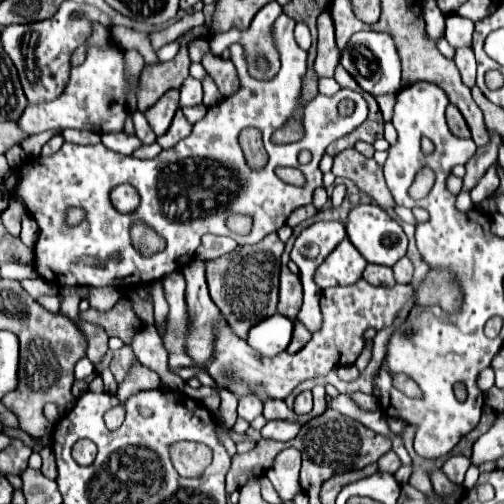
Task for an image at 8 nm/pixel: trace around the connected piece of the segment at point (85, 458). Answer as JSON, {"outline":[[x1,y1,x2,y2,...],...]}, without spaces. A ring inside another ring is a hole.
{"outline":[[80,440,76,442,76,446,72,448,72,456,78,464,82,466,88,466,94,462,94,456,96,456,96,444,94,442,88,442,88,440]]}

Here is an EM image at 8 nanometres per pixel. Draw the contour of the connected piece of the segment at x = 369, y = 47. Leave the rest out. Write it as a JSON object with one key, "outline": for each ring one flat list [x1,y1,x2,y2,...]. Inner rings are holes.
{"outline":[[364,30,364,32,354,34,350,38,346,50,342,52,340,64,352,74,352,78,358,82,358,86,372,96,396,94,402,88,398,52,396,52,396,46,388,34,372,32,372,30]]}

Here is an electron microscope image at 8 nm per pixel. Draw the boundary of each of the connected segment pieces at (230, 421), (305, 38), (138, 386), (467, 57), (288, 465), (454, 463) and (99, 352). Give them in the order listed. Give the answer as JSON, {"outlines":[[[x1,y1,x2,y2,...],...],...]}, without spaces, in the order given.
{"outlines":[[[218,390,222,404,220,404,220,416,226,424,226,428,232,428,236,422,236,406,238,406,238,398,236,394,230,394,230,390]],[[298,22,298,28,294,30,294,36,296,36,296,42,298,42,304,50,308,50,308,48,310,48,312,38,310,38,310,30,308,30,306,22]],[[136,362,132,366,132,370,128,370,124,382,118,384,116,396,124,402,136,390,148,390,148,388,160,388,160,376,154,370,150,370,150,368]],[[459,48,455,51,453,60,468,87,472,88,476,85,476,69,477,62,472,48]],[[286,448,276,456,276,466,268,468,266,478,274,484,278,496,286,500,294,500,294,496,300,492,298,484,298,472,300,472,300,452,294,448]],[[450,456,450,458,444,462,442,470,444,470,444,474,448,476,450,482,454,482,454,484,460,486,462,480,464,480,464,474,466,474,466,470,468,470,468,466,470,466,470,460,468,460,466,456]],[[92,330,88,334,88,346,86,346,86,356,96,364,108,351,109,336,104,330]]]}

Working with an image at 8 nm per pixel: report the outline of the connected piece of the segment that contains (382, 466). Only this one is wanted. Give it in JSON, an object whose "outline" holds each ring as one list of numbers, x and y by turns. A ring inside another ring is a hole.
{"outline":[[392,450,388,454,384,454,376,464,378,464,378,472,388,472,388,474,394,474,402,466,400,458]]}

